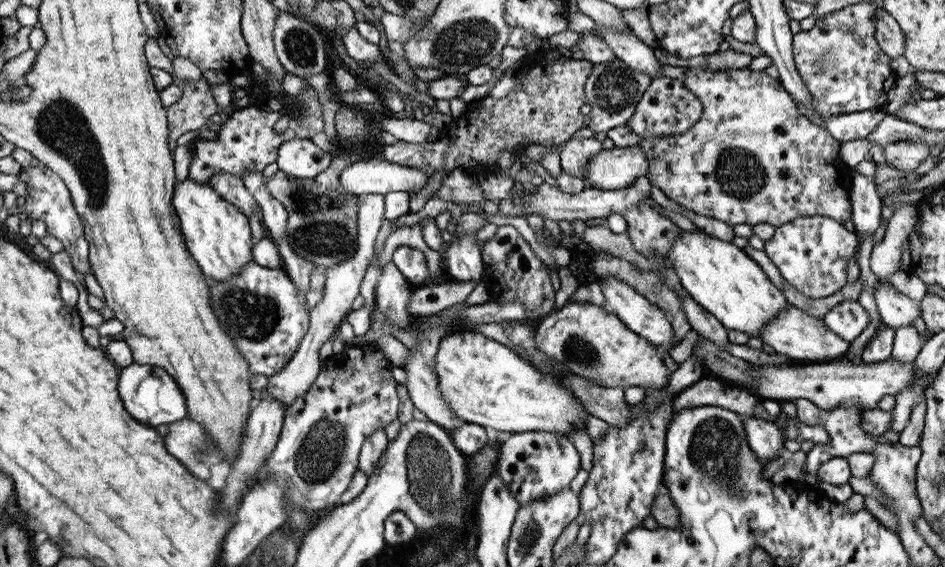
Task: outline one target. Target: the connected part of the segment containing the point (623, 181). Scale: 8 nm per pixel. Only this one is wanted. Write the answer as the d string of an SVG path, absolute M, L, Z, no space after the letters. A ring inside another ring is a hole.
M640 145L602 149L596 153L582 178L587 188L611 191L628 188L649 171L648 156Z

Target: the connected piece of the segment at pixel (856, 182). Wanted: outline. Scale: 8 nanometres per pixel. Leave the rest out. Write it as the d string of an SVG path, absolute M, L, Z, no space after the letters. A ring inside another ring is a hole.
M854 173L851 188L852 223L860 236L874 234L882 223L882 200L874 177Z

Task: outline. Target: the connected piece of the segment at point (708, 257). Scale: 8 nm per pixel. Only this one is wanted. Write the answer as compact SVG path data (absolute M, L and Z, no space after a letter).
M704 230L678 231L678 239L668 250L667 259L672 262L684 289L727 329L758 337L762 327L784 311L788 303L784 293L766 277L764 270L744 249L713 237Z

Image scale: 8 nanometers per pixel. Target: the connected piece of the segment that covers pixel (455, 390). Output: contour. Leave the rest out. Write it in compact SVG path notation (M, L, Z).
M464 330L448 334L440 341L435 362L440 392L448 408L452 408L452 415L459 417L460 421L513 434L558 432L562 435L569 435L573 428L577 428L579 422L587 422L587 416L590 416L565 382L556 380L550 374L540 372L512 349L480 332Z

